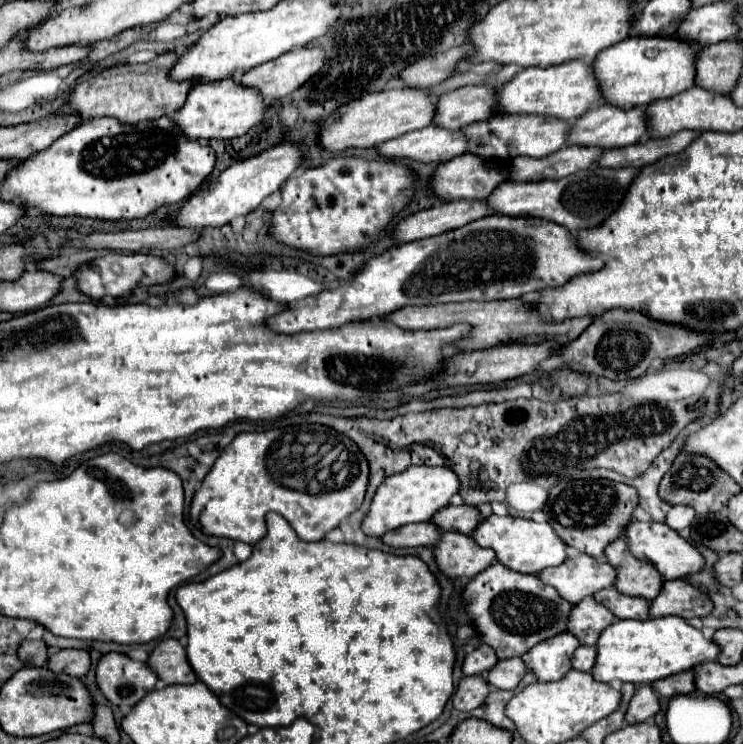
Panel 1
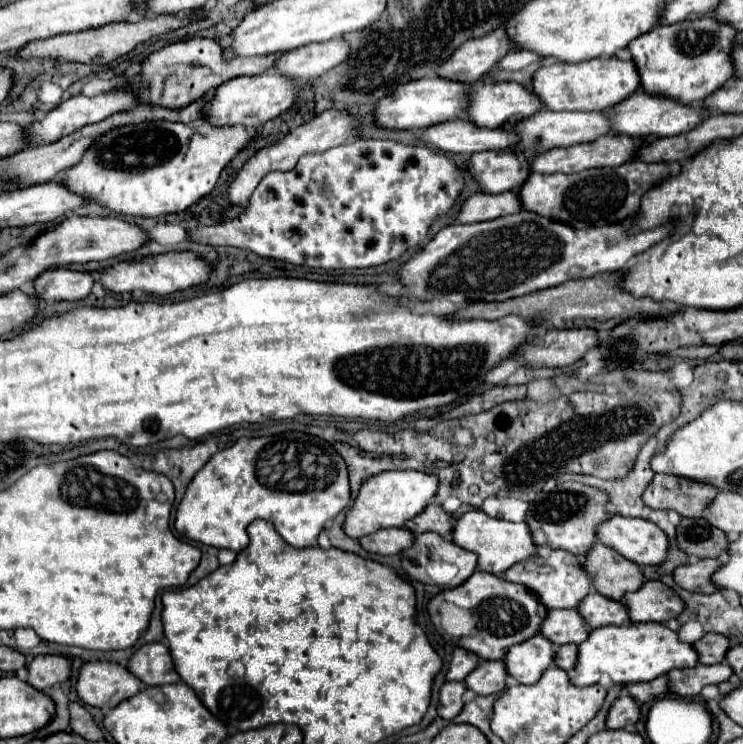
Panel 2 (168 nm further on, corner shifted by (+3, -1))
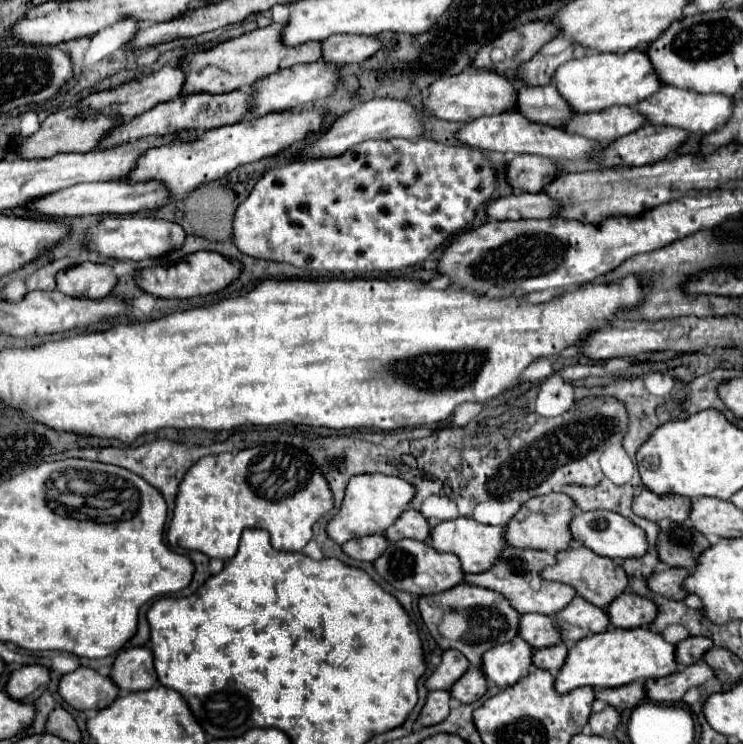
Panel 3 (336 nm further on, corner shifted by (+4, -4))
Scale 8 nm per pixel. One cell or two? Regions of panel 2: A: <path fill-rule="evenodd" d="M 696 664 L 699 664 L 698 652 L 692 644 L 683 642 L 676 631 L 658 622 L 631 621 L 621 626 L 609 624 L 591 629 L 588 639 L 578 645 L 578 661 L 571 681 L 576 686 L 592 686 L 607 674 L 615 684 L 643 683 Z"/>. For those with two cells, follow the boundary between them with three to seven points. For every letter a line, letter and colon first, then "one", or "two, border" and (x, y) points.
A: one

